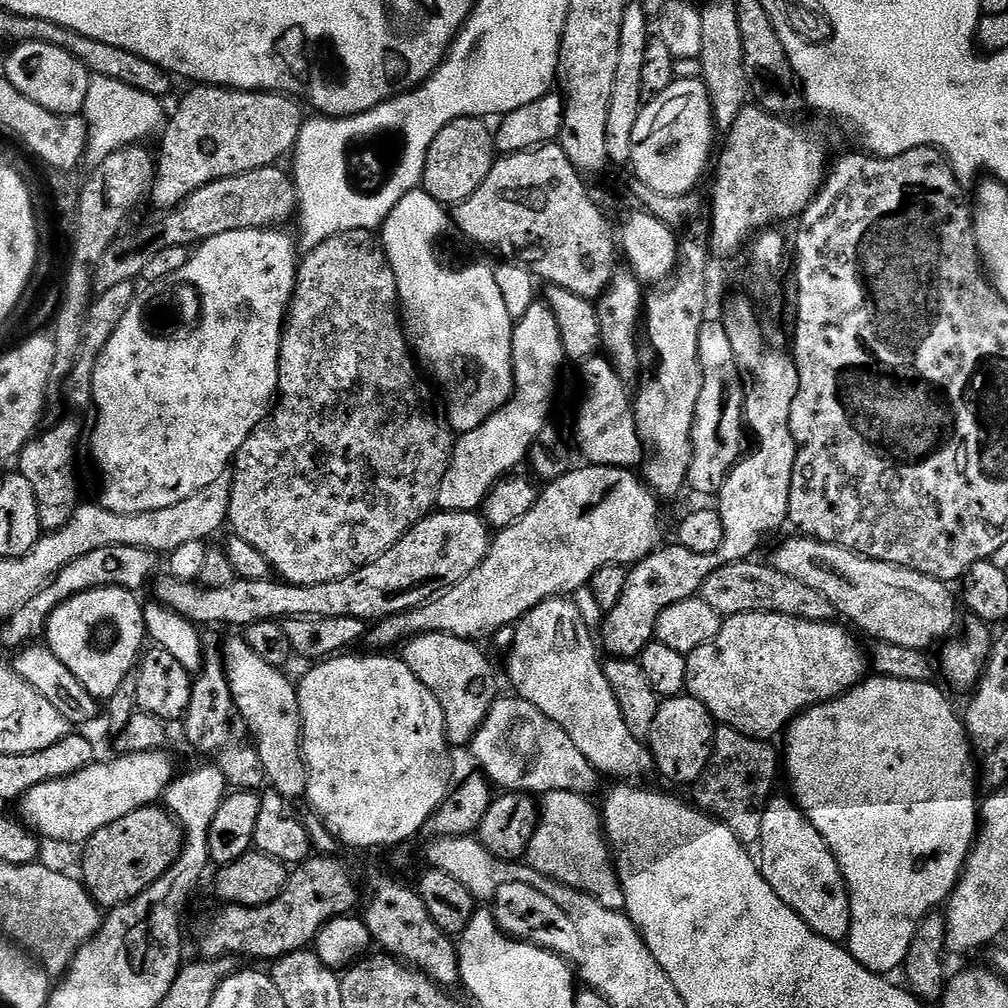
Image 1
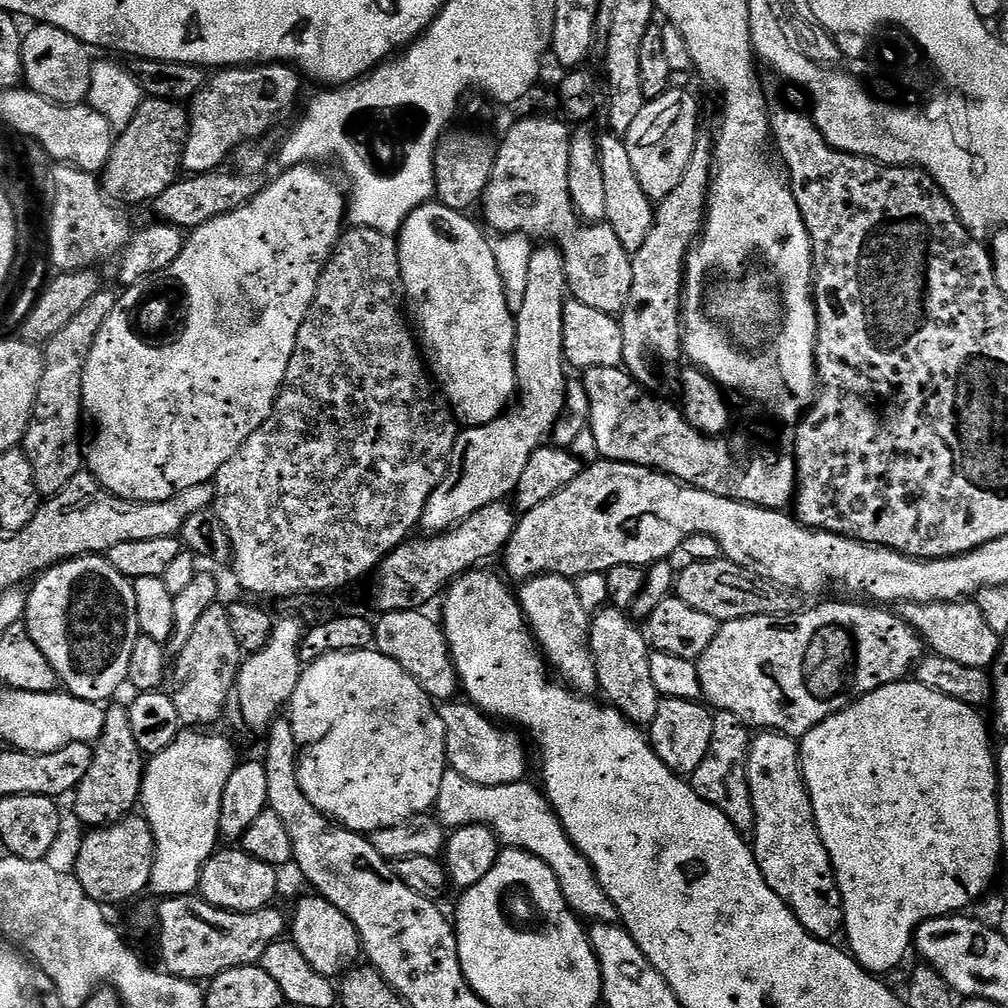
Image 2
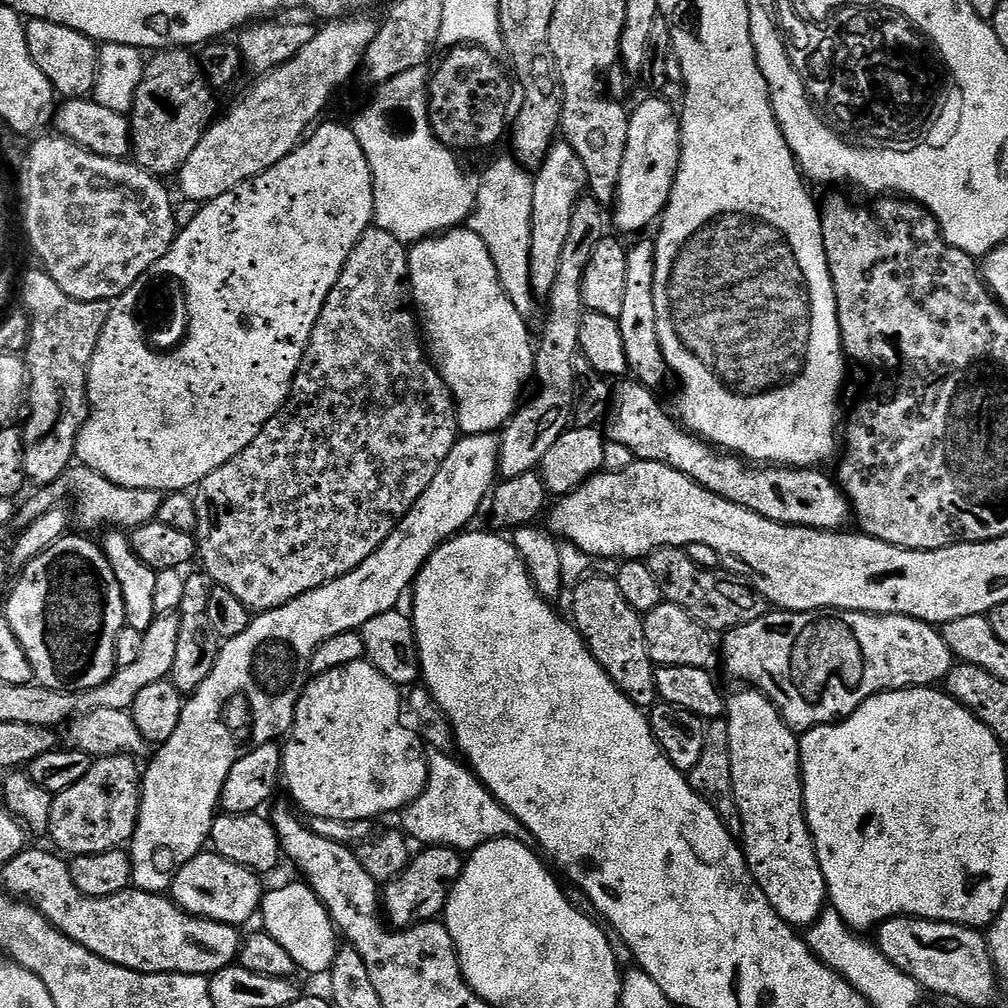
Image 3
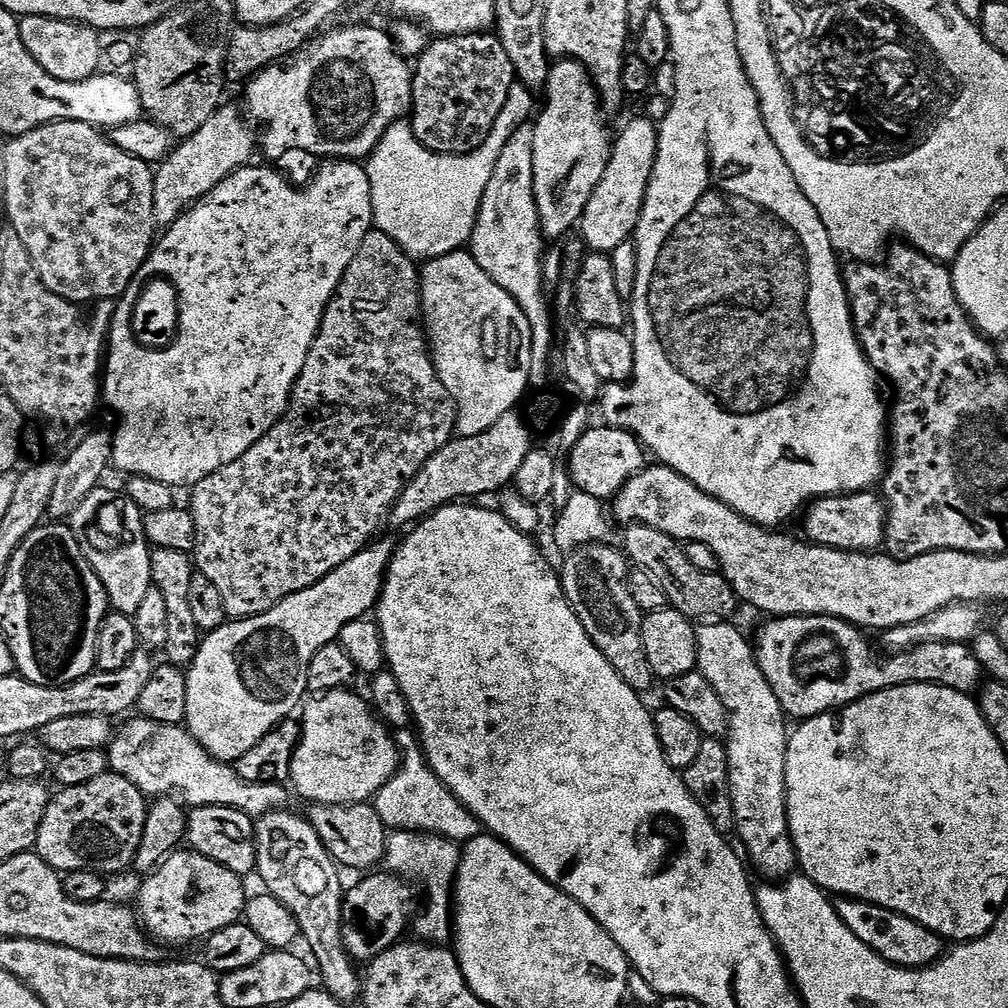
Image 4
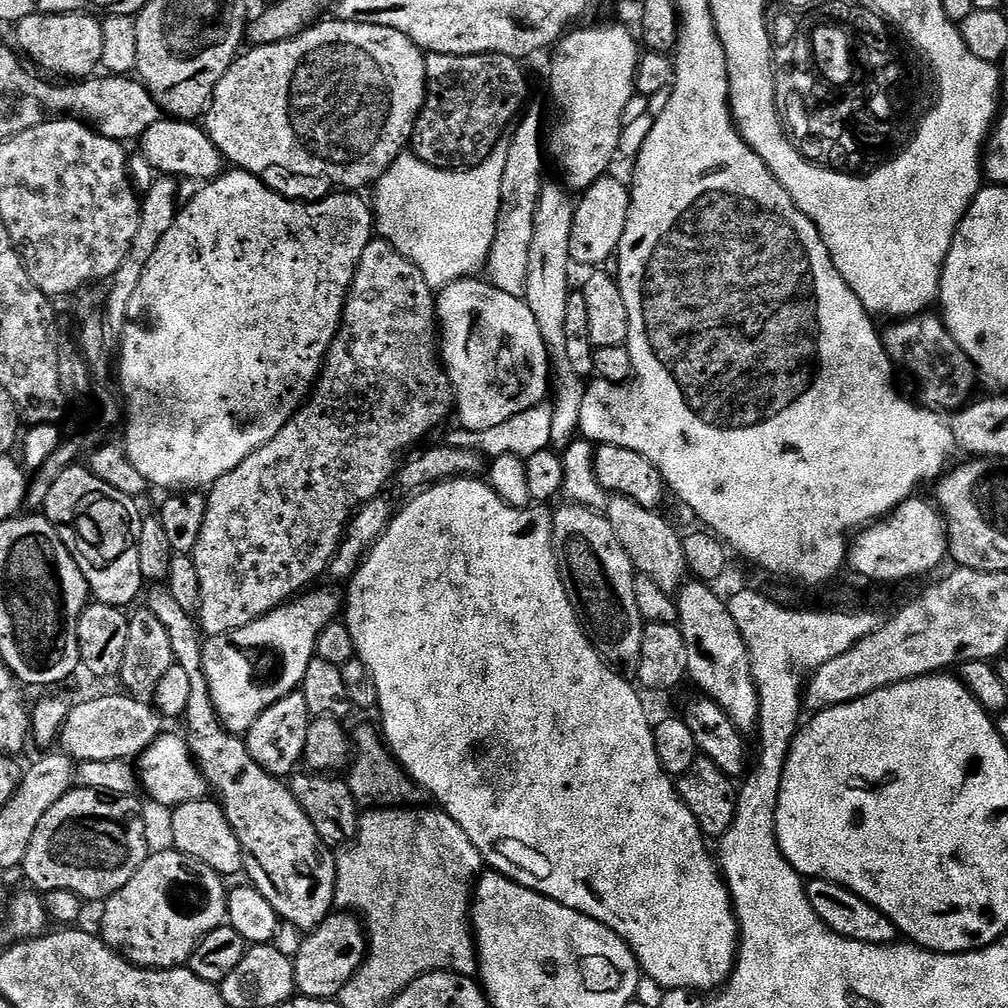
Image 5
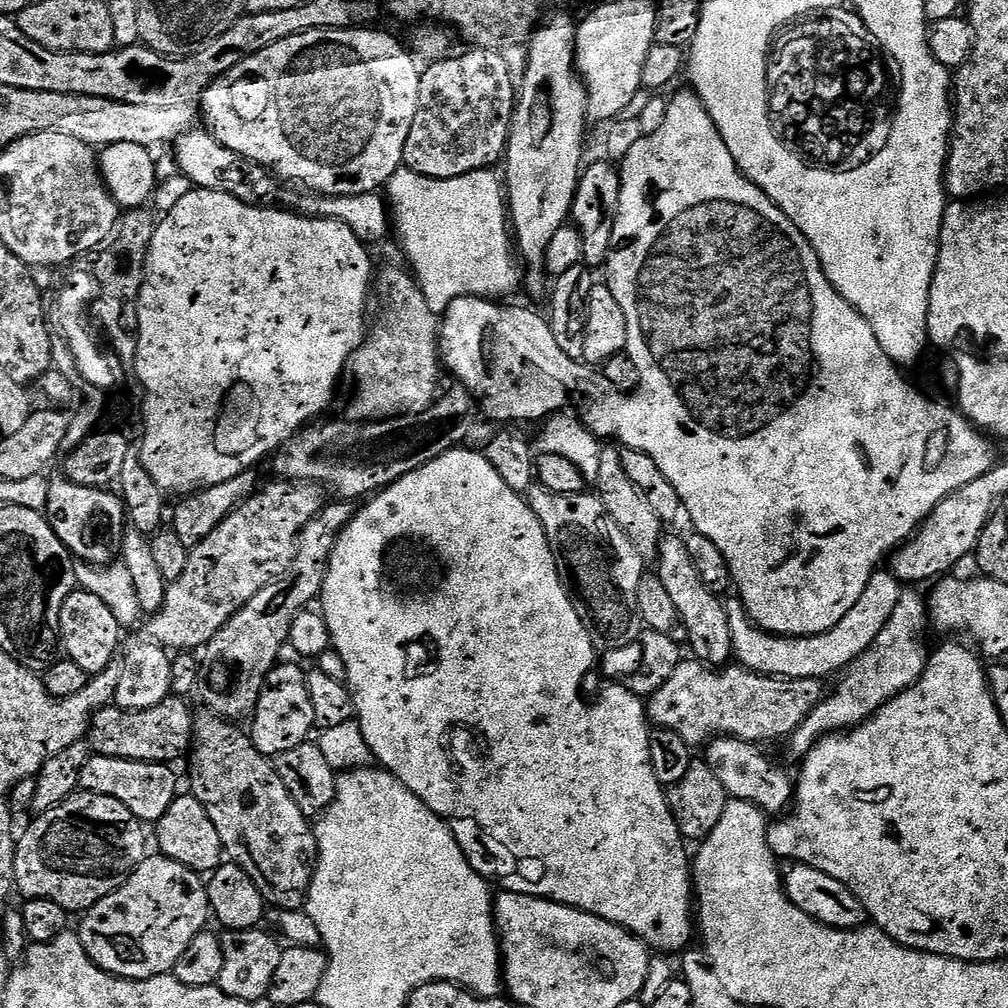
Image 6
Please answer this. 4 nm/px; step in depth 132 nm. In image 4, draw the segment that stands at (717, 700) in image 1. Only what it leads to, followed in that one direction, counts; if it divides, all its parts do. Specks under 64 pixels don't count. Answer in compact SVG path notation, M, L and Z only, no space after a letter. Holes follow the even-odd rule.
M781 616L767 622L769 624L761 630L760 637L755 637L754 640L756 660L760 664L762 674L766 674L766 682L770 682L785 713L791 719L793 716L793 721L796 722L842 709L848 704L853 704L855 700L861 700L863 696L887 688L897 688L899 684L943 684L946 688L972 694L981 687L986 676L984 667L980 665L976 653L968 644L930 642L909 648L907 652L879 656L861 629L833 616Z

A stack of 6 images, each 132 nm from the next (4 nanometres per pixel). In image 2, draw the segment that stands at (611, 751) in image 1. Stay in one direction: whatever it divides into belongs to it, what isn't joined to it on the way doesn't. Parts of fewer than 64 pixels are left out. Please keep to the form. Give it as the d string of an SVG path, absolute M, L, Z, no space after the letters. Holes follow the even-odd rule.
M537 574L523 581L519 588L520 608L532 629L536 647L551 671L577 694L588 694L598 689L592 656L588 653L590 614L582 608L573 581L567 576Z

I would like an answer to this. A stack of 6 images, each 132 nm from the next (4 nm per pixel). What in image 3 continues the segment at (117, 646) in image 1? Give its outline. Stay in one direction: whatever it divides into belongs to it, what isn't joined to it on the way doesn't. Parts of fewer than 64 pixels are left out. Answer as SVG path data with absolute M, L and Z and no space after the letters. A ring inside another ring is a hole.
M65 534L54 542L15 577L16 586L2 612L22 650L26 650L26 658L30 658L32 674L39 687L59 692L85 692L106 683L117 670L116 643L126 627L122 586L118 578L114 578L114 570L110 570L103 547L87 535L72 535Z

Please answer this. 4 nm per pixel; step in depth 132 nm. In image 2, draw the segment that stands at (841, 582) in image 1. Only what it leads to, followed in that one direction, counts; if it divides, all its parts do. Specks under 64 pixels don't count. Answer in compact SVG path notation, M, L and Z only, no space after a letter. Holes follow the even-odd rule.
M943 600L933 604L905 604L902 608L905 622L919 635L925 645L928 644L935 655L962 662L962 666L991 669L996 655L1000 652L1002 638L982 618L982 610L974 602L964 600Z

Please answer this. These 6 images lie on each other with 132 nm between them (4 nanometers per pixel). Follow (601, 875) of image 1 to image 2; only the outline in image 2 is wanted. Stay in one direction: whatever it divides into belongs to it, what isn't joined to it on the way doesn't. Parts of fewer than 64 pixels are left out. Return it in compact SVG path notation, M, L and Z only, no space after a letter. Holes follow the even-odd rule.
M451 770L445 771L442 790L434 805L434 815L445 829L455 830L471 824L484 824L495 834L501 845L520 848L534 854L554 870L558 886L566 898L568 907L577 916L597 924L615 924L620 915L600 883L596 881L588 859L570 842L556 811L548 804L548 797L539 787L527 782L500 786L480 786L466 781Z

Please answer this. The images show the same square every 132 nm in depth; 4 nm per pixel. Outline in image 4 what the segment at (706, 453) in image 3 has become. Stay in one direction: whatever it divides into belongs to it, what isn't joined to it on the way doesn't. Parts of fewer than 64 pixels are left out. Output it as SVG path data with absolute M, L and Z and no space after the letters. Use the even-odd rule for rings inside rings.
M872 490L842 492L839 496L821 496L812 501L803 513L803 535L811 543L821 544L824 548L837 548L843 552L876 552L884 543L888 506L874 493Z

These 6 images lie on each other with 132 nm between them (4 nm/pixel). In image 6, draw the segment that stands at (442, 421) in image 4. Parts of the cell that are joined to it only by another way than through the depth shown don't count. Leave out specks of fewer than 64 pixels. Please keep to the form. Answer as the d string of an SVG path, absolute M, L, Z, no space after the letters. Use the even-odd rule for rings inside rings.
M407 267L404 268L384 268L381 272L379 269L378 292L380 288L380 300L384 303L384 317L377 322L373 332L371 329L365 335L364 343L360 345L350 361L350 376L352 372L353 378L356 379L356 389L352 392L352 405L349 406L347 415L356 422L392 420L396 416L419 413L427 409L441 391L440 330L442 324L438 319L438 313L430 310L430 302L426 302L426 294L422 294L415 275ZM276 478L273 484L253 491L236 511L221 522L209 536L188 553L188 566L180 579L168 587L167 598L159 612L151 617L148 632L153 641L165 650L203 649L220 630L225 628L256 594L266 586L276 584L279 576L293 571L298 555L300 533L326 507L325 489L311 482L297 482L291 478Z

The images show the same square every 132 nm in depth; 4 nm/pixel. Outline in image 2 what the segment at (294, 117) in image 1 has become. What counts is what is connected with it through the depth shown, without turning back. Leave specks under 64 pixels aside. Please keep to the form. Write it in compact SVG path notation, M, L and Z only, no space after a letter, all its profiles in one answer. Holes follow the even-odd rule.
M279 62L217 71L187 105L188 137L183 171L188 174L217 171L232 151L243 149L247 140L266 135L287 112L295 110L300 100L300 80L302 76L297 69Z

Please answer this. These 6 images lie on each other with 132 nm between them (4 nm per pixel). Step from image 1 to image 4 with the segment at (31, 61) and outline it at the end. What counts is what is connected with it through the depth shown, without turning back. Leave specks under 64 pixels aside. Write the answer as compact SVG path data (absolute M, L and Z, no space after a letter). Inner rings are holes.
M26 16L19 21L22 42L34 61L62 82L82 82L99 73L100 32L74 20L55 20L53 16Z

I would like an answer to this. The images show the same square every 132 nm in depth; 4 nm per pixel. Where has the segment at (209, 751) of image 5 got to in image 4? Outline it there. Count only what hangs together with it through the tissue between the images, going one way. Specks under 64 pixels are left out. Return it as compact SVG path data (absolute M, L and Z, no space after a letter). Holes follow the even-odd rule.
M289 810L268 812L255 821L256 826L256 872L260 880L265 884L267 895L273 896L278 902L284 904L286 910L297 920L300 928L299 935L308 943L312 951L311 959L316 959L315 967L318 969L318 980L322 983L323 991L331 994L341 1006L348 1006L361 999L362 976L356 973L358 964L343 942L343 904L345 885L340 885L341 869L328 852L328 847L318 838L312 823L303 815L295 816Z

